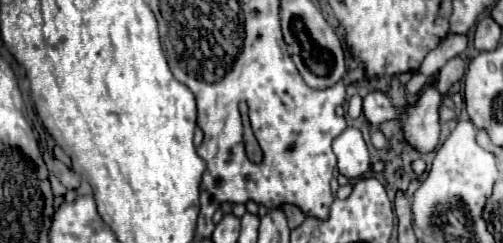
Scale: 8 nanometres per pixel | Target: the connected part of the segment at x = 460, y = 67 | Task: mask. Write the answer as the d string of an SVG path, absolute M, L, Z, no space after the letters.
M452 57L452 59L440 69L440 73L438 73L438 81L440 81L438 89L440 89L442 93L448 91L450 85L454 85L456 81L460 81L460 79L464 77L464 69L466 69L464 61L462 61L460 57Z

